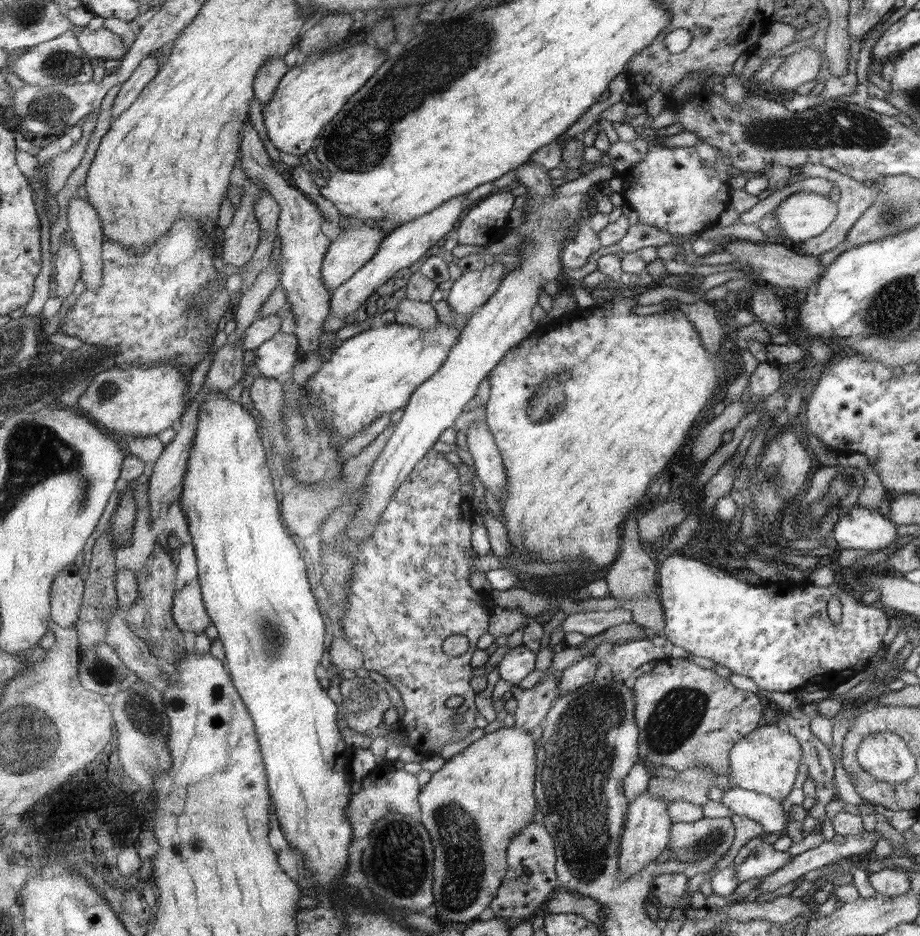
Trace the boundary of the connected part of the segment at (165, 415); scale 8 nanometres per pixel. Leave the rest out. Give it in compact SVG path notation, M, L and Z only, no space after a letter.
M176 363L130 369L115 366L95 375L74 407L120 438L146 439L173 427L175 420L184 414L184 394L189 386L191 372L192 369L188 375L182 373Z

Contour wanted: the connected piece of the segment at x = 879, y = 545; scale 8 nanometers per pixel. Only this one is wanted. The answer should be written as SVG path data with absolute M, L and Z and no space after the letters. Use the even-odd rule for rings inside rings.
M858 504L848 512L839 512L830 536L838 542L839 548L870 552L882 550L898 538L897 525L889 517Z

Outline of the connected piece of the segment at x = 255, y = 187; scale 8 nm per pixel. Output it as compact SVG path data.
M247 182L242 203L233 213L230 225L223 230L221 240L221 260L226 266L243 266L257 249L261 230L254 216L254 201L264 193L259 184Z

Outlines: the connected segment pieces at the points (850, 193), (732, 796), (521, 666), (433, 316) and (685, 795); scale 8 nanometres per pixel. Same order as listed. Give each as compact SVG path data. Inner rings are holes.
M834 169L827 179L840 188L840 199L837 202L839 214L822 235L802 241L799 253L804 256L819 256L838 246L846 238L855 220L863 215L879 194L879 184L876 182L863 183Z
M736 787L725 790L721 801L732 815L758 822L764 827L768 836L782 834L784 828L789 825L781 801L773 800L768 796Z
M522 644L510 649L498 663L498 672L502 680L518 686L519 682L534 670L536 653Z
M407 297L398 302L394 312L396 323L410 325L424 331L434 329L439 322L435 308L430 303L410 300Z
M701 764L685 768L678 773L680 774L674 780L649 778L648 793L662 797L666 803L684 801L704 807L709 802L709 790L717 786L717 777L720 775Z

